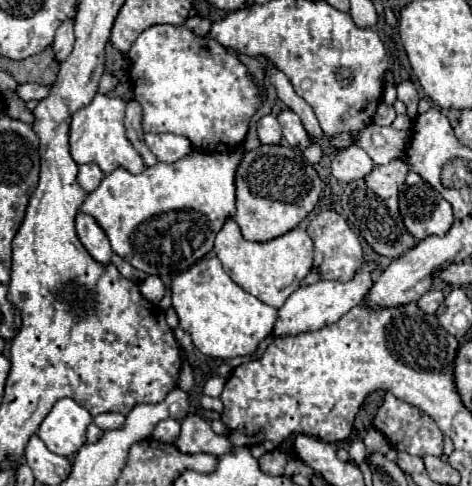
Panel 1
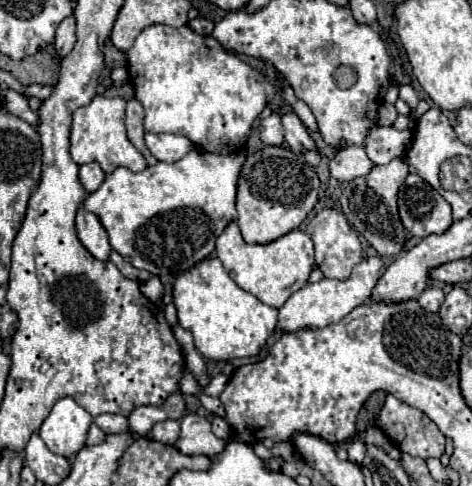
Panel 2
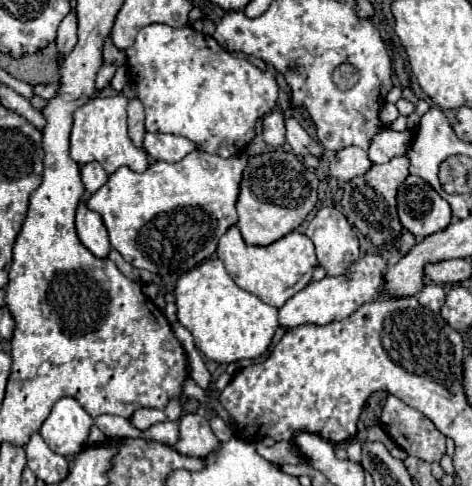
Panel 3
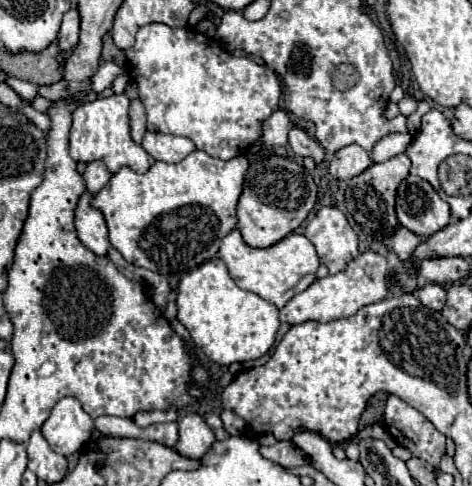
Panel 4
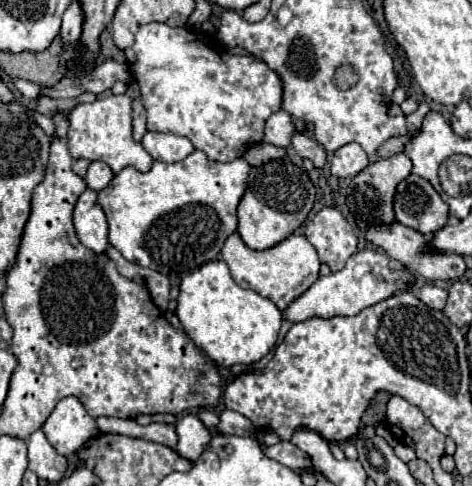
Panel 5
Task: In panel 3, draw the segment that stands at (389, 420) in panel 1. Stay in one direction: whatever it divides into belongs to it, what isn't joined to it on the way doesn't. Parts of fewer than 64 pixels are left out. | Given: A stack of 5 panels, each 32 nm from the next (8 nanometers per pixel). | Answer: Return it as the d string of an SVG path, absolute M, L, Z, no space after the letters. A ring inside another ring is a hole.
M388 396L380 420L392 440L410 456L416 456L430 464L440 462L444 456L446 436L438 432L422 412L404 404L400 398Z

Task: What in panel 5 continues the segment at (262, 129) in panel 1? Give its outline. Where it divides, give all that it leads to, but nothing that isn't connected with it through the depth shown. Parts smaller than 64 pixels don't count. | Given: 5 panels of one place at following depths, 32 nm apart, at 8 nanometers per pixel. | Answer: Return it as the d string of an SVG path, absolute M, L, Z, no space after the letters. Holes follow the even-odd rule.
M278 110L266 120L264 142L280 146L280 148L288 148L294 132L296 132L296 126L294 126L290 114L284 110Z

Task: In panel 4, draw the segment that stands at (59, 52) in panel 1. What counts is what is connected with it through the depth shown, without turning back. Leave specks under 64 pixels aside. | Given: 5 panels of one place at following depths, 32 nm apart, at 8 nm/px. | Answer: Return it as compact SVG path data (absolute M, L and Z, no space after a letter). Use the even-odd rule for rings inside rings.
M72 6L62 20L62 28L58 34L58 44L62 52L68 52L78 44L78 34L80 34L80 12L78 6Z

